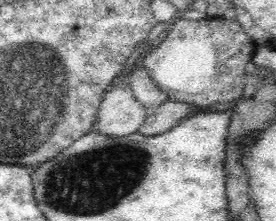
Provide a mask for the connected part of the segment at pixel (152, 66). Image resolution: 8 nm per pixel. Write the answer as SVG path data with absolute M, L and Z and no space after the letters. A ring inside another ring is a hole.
M224 17L218 19L205 18L197 21L176 18L172 23L171 30L166 34L166 38L143 58L141 68L150 75L156 87L167 96L167 100L211 109L228 104L234 105L244 98L243 90L246 86L244 78L247 75L244 67L253 60L253 54L254 43L242 31L242 27L237 20L228 21Z

